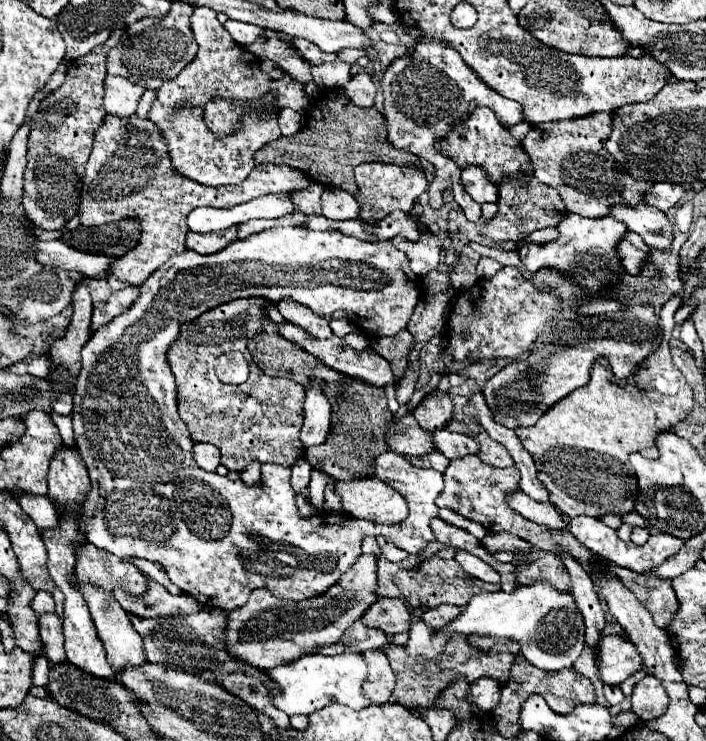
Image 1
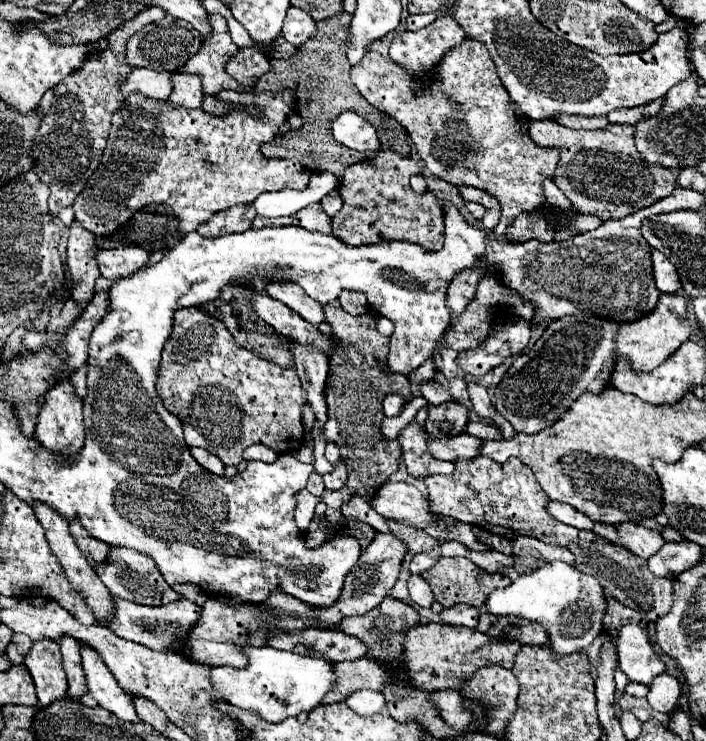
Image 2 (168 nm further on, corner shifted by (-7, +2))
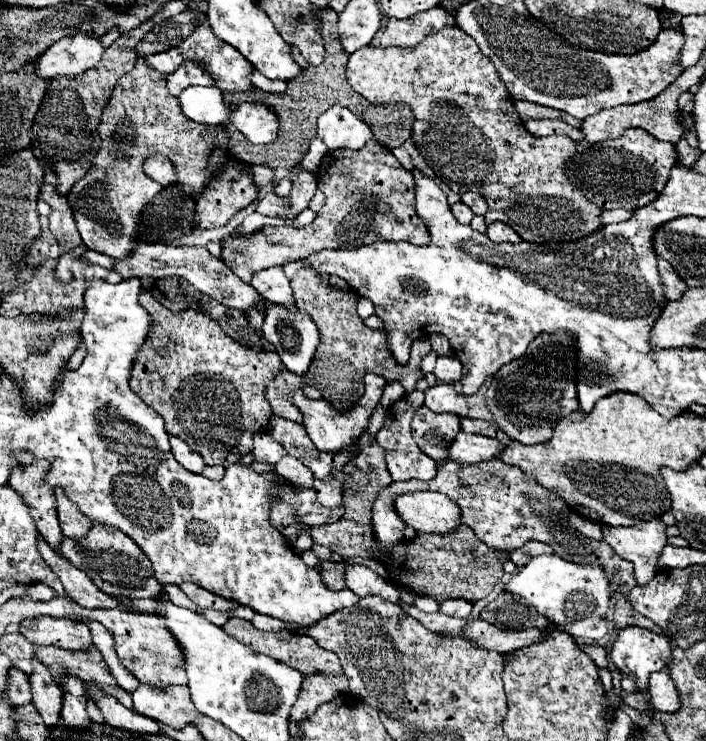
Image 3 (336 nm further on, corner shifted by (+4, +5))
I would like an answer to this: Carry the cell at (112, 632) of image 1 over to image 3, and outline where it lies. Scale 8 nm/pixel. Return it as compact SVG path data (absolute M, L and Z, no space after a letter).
M39 460L37 464L15 468L9 478L9 486L19 492L37 524L39 534L53 546L53 550L59 552L61 544L61 526L57 520L55 510L55 494L49 486L43 484L43 476L49 470L49 462Z

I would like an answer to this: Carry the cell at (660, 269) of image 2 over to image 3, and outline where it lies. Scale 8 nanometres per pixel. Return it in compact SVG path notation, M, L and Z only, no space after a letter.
M657 258L657 262L659 262L657 266L659 266L659 278L661 278L661 284L663 284L665 298L667 300L679 300L681 298L679 294L683 294L687 290L685 282L671 270L671 264L667 260Z

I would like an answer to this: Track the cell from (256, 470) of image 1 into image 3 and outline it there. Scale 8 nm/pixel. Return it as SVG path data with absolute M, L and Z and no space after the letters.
M267 432L255 434L253 440L255 440L255 444L253 444L251 454L253 454L255 462L267 462L267 464L275 466L287 454L285 448L271 434L267 434Z

